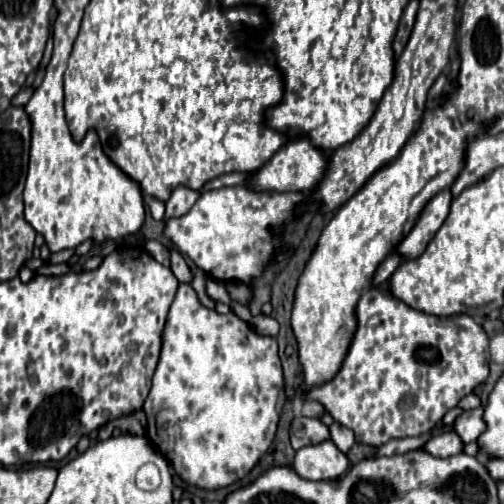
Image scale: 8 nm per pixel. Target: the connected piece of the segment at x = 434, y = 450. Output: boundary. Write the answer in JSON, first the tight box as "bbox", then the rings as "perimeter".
{"bbox":[424,432,462,458],"perimeter":[[[442,432],[432,436],[424,446],[424,452],[432,454],[432,456],[440,456],[440,458],[448,458],[454,454],[462,452],[462,440],[454,434],[454,432]]]}

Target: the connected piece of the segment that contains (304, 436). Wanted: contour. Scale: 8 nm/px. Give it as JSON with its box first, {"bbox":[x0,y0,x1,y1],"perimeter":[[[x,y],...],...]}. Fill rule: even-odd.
{"bbox":[290,416,330,450],"perimeter":[[[296,416],[292,422],[292,428],[290,428],[290,440],[292,440],[294,450],[300,450],[304,446],[330,440],[330,430],[318,418]]]}

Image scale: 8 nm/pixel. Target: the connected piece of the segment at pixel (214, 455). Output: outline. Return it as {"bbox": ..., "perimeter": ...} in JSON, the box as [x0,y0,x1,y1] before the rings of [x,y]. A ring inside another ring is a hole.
{"bbox":[144,284,284,490],"perimeter":[[[180,284],[176,298],[170,306],[168,312],[168,322],[164,324],[164,338],[162,338],[162,350],[160,350],[160,358],[158,358],[158,366],[152,378],[152,388],[150,394],[144,402],[144,414],[146,414],[146,438],[150,442],[154,442],[154,446],[160,450],[160,454],[164,454],[164,458],[168,458],[170,468],[176,476],[180,476],[186,484],[196,486],[200,490],[218,490],[218,488],[228,488],[234,482],[242,480],[246,474],[252,472],[252,468],[258,464],[258,460],[266,454],[266,450],[270,448],[274,434],[276,434],[276,424],[280,418],[278,406],[282,402],[282,394],[284,394],[284,376],[282,376],[282,364],[280,364],[280,356],[278,356],[278,344],[276,338],[270,336],[258,336],[252,326],[244,320],[240,320],[234,312],[228,314],[218,314],[216,310],[206,308],[200,300],[196,290],[190,284]]]}

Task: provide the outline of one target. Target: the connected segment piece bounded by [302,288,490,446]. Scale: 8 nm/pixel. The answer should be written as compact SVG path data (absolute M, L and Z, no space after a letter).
M370 288L358 302L356 318L358 330L340 372L330 382L302 394L302 400L312 398L322 402L336 422L354 430L356 442L360 444L382 446L394 438L432 432L442 422L444 414L458 406L458 402L488 376L488 336L472 316L430 316L410 308L384 290Z

